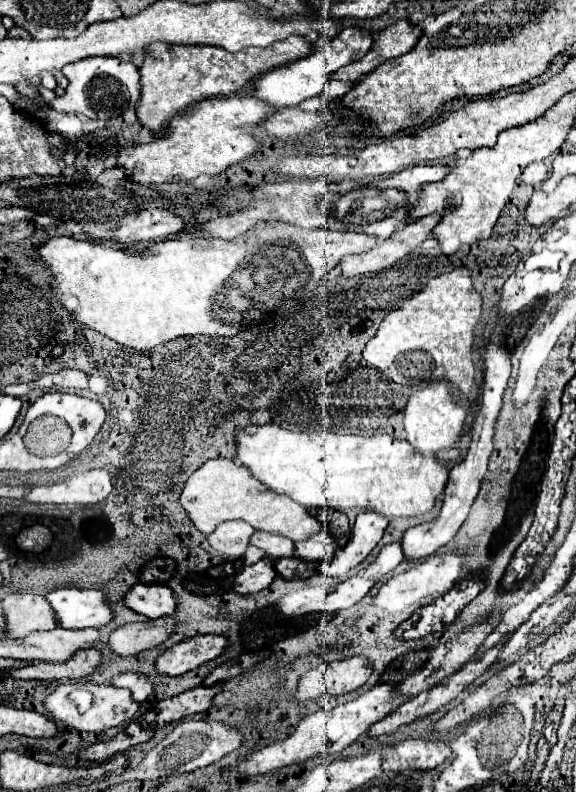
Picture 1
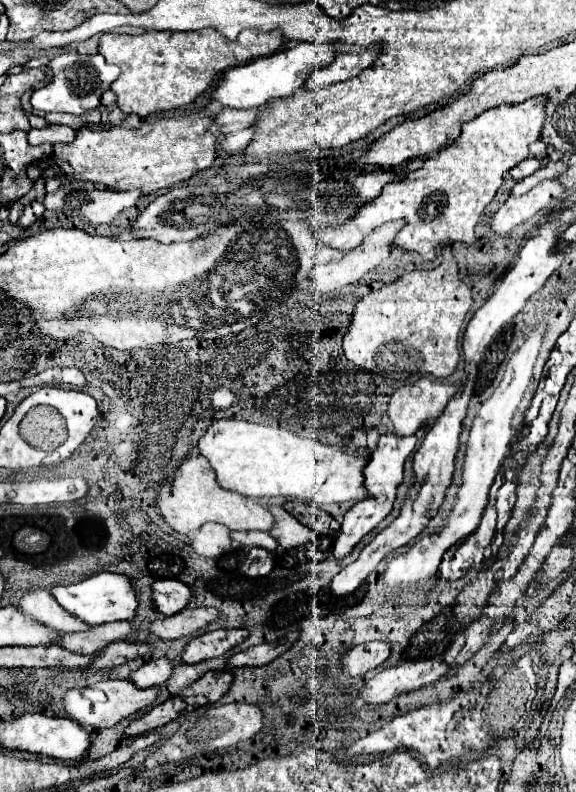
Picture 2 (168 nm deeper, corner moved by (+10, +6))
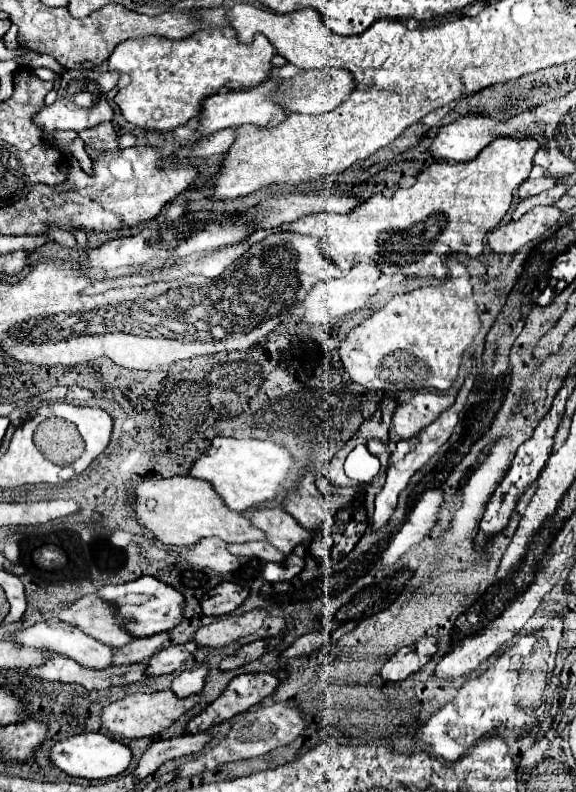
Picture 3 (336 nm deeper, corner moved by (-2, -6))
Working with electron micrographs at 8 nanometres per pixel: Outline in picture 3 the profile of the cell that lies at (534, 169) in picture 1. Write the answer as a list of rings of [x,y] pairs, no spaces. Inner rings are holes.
[[[544,175],[544,177],[538,177],[538,179],[526,179],[520,187],[518,187],[518,195],[520,199],[526,199],[530,195],[538,195],[550,187],[556,185],[556,179],[550,177],[550,175]]]

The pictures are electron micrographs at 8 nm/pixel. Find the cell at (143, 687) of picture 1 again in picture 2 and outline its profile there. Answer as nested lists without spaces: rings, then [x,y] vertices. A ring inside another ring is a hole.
[[[162,657],[156,661],[148,661],[130,679],[136,681],[136,685],[140,685],[140,689],[148,689],[154,685],[162,685],[164,681],[170,679],[170,675],[172,675],[172,663],[170,663],[170,659]]]

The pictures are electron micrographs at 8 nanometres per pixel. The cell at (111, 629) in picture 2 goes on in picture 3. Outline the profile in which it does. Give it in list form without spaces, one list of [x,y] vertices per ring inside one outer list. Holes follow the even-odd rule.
[[[168,633],[152,635],[152,637],[142,637],[126,643],[124,647],[114,649],[112,665],[124,665],[124,663],[142,663],[146,661],[152,653],[162,649],[162,643],[168,639]]]

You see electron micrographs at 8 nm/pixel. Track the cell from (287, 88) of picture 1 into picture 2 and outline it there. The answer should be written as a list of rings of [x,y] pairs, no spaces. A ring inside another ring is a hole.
[[[298,43],[296,47],[276,51],[270,57],[260,57],[248,65],[228,69],[220,77],[216,89],[212,91],[212,99],[218,101],[222,107],[232,107],[232,109],[262,107],[270,99],[290,97],[296,89],[300,89],[304,85],[304,81],[308,79],[308,75],[312,71],[328,65],[332,61],[332,57],[334,57],[334,43],[324,43],[324,45]],[[250,103],[256,103],[256,105],[250,105]]]

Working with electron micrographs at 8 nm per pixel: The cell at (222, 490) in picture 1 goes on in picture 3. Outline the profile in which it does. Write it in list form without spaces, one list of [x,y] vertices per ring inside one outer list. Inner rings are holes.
[[[182,475],[182,477],[170,477],[170,479],[144,479],[136,487],[136,519],[140,525],[150,529],[162,543],[166,545],[180,545],[190,547],[196,545],[204,537],[220,537],[226,543],[248,543],[248,541],[260,541],[266,539],[266,533],[252,525],[252,521],[244,513],[236,513],[226,507],[226,503],[216,493],[214,485],[210,485],[204,479]]]

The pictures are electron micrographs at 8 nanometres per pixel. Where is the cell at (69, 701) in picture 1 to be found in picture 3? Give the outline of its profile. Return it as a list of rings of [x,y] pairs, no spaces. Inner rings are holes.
[[[158,691],[158,693],[132,693],[122,697],[116,703],[110,703],[100,713],[100,723],[116,737],[152,737],[162,733],[168,725],[172,725],[178,717],[182,717],[188,709],[192,709],[198,703],[200,695],[190,695],[184,699],[178,699],[172,691]]]

